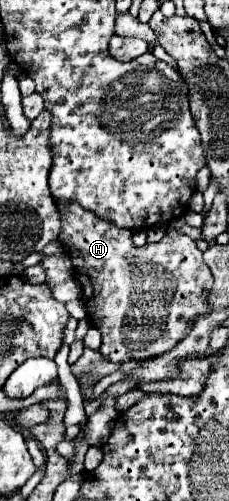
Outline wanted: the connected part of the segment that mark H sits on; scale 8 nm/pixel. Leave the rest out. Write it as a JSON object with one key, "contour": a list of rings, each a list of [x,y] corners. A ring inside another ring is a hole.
{"contour":[[[78,204],[58,206],[58,210],[62,214],[60,242],[70,254],[76,280],[82,284],[82,300],[90,308],[90,320],[102,332],[100,354],[104,356],[104,360],[114,364],[128,360],[146,360],[174,348],[178,340],[186,336],[190,322],[194,322],[198,314],[204,314],[208,310],[206,294],[212,288],[212,274],[196,242],[176,228],[168,228],[160,242],[136,248],[132,244],[130,230],[118,230],[114,224],[100,220]]]}

